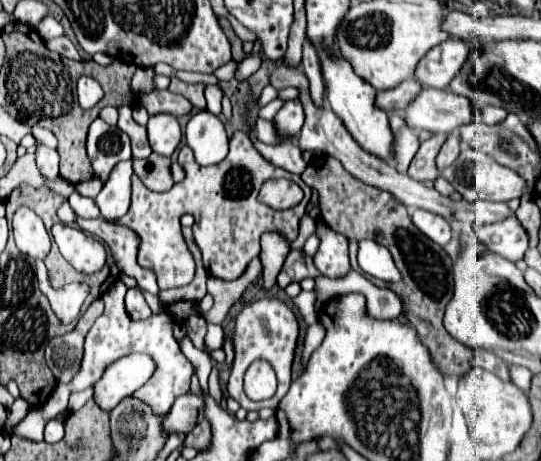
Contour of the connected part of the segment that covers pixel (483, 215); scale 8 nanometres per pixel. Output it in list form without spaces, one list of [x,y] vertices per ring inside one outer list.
[[[283,63],[273,71],[271,75],[271,85],[277,87],[277,89],[285,89],[285,87],[299,87],[301,89],[301,103],[305,107],[305,125],[301,129],[301,135],[299,135],[299,147],[303,151],[319,151],[323,155],[331,155],[335,159],[339,159],[343,163],[343,167],[355,175],[357,179],[373,185],[373,187],[379,187],[379,189],[385,189],[389,193],[395,195],[397,201],[401,201],[407,209],[425,209],[425,211],[431,211],[431,213],[437,213],[441,217],[445,217],[447,221],[465,221],[465,223],[471,223],[471,225],[489,225],[489,223],[499,223],[511,215],[515,215],[507,203],[491,203],[491,201],[475,201],[475,203],[469,203],[465,199],[461,201],[453,201],[449,197],[443,197],[441,193],[437,193],[435,189],[429,189],[425,187],[423,183],[419,181],[413,181],[409,179],[407,175],[399,173],[393,165],[381,161],[379,157],[375,155],[369,155],[367,151],[363,151],[355,141],[353,137],[345,131],[341,119],[337,119],[337,115],[329,109],[329,107],[323,107],[323,109],[317,109],[313,105],[313,101],[309,99],[309,83],[307,83],[307,77],[303,75],[303,71],[297,67],[297,69],[287,69]]]

